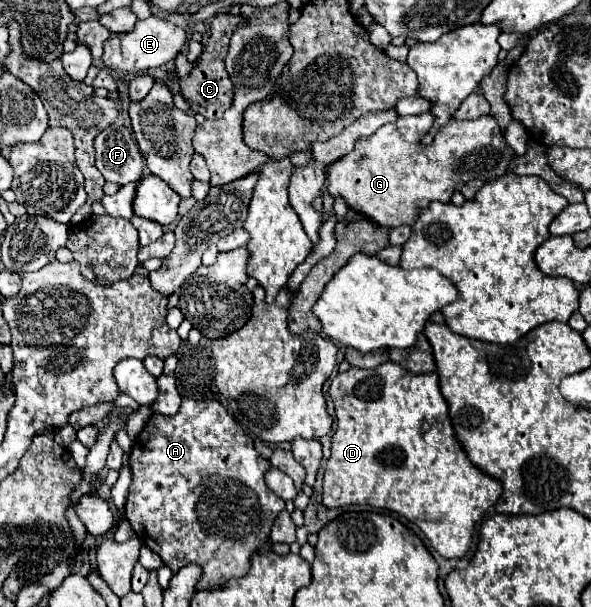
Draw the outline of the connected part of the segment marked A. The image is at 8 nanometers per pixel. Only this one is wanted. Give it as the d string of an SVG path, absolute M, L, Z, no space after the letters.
M182 398L180 410L174 416L154 412L134 440L130 468L132 484L124 510L138 540L158 552L172 572L192 562L200 564L200 584L208 590L220 588L230 578L240 578L248 572L250 556L268 540L278 512L284 510L284 500L280 500L264 480L264 474L272 468L270 460L256 452L252 438L218 400Z

